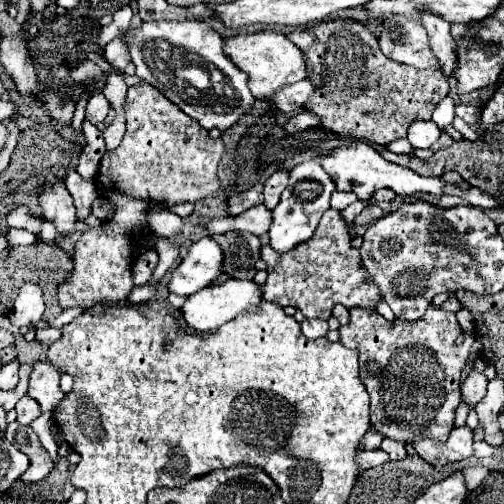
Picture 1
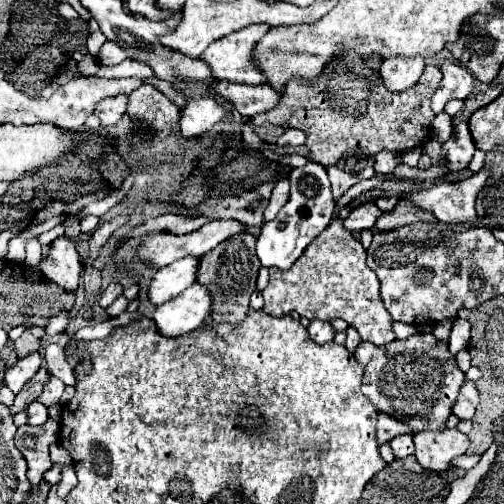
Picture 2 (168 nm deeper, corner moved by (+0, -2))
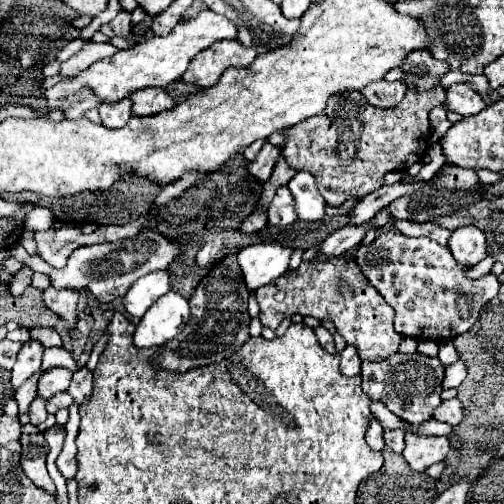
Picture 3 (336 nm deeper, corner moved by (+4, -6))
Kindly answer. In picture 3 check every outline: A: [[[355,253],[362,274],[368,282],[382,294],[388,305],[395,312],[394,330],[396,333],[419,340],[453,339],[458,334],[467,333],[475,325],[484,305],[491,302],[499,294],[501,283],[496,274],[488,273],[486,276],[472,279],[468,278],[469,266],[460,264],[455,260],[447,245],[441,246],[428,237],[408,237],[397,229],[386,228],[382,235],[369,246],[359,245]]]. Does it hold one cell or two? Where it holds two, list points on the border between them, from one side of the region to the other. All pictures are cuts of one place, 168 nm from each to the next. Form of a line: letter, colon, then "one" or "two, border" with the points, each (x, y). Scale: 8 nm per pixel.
A: one

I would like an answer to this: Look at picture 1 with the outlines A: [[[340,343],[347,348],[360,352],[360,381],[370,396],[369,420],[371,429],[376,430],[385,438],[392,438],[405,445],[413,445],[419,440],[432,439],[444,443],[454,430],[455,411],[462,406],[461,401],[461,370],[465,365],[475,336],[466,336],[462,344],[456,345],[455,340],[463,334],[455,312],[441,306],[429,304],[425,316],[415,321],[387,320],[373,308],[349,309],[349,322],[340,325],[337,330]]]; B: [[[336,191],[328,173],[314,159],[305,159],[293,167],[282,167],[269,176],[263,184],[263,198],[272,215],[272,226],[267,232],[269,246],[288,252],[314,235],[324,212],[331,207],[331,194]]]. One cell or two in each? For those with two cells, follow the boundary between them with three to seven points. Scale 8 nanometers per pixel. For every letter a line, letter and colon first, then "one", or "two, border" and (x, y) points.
A: one
B: two, border (289, 168), (288, 181), (281, 191), (278, 202), (271, 210)

